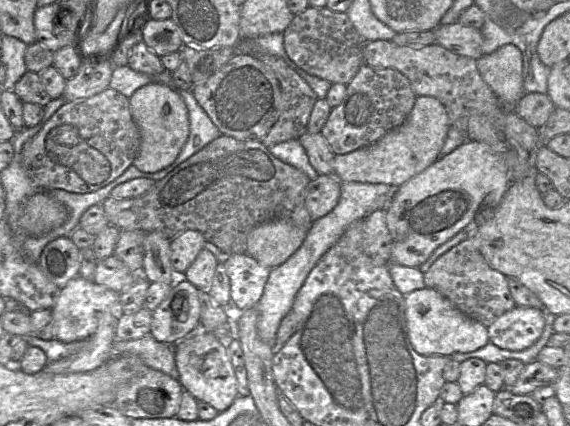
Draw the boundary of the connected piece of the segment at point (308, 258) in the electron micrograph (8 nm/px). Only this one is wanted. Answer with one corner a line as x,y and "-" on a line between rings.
341,183
339,202
325,216
313,221
305,240
300,247
281,265
271,269
263,295
256,305
259,312
258,333
267,344
276,348
276,335
282,319
292,311
295,297
306,278
326,251
339,239
343,232
354,222
364,221
373,211
373,202
379,196
393,196
394,187
382,183

